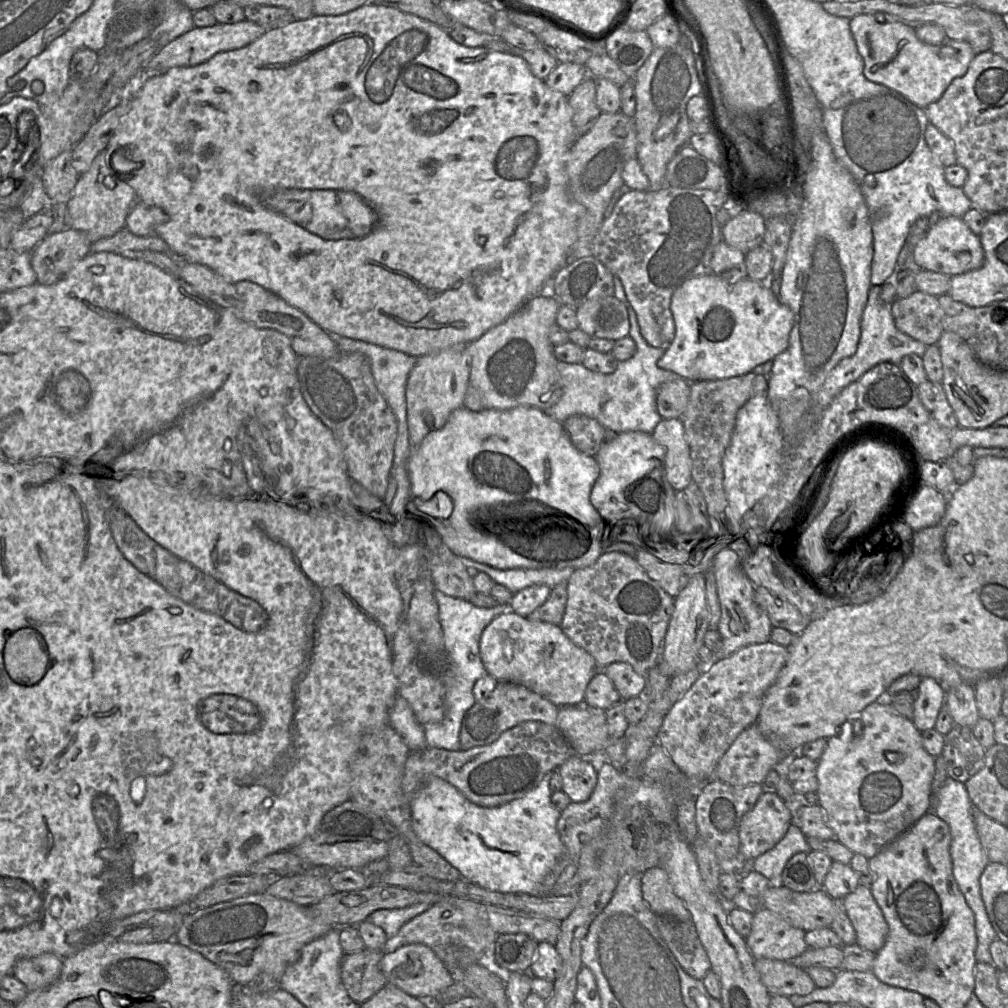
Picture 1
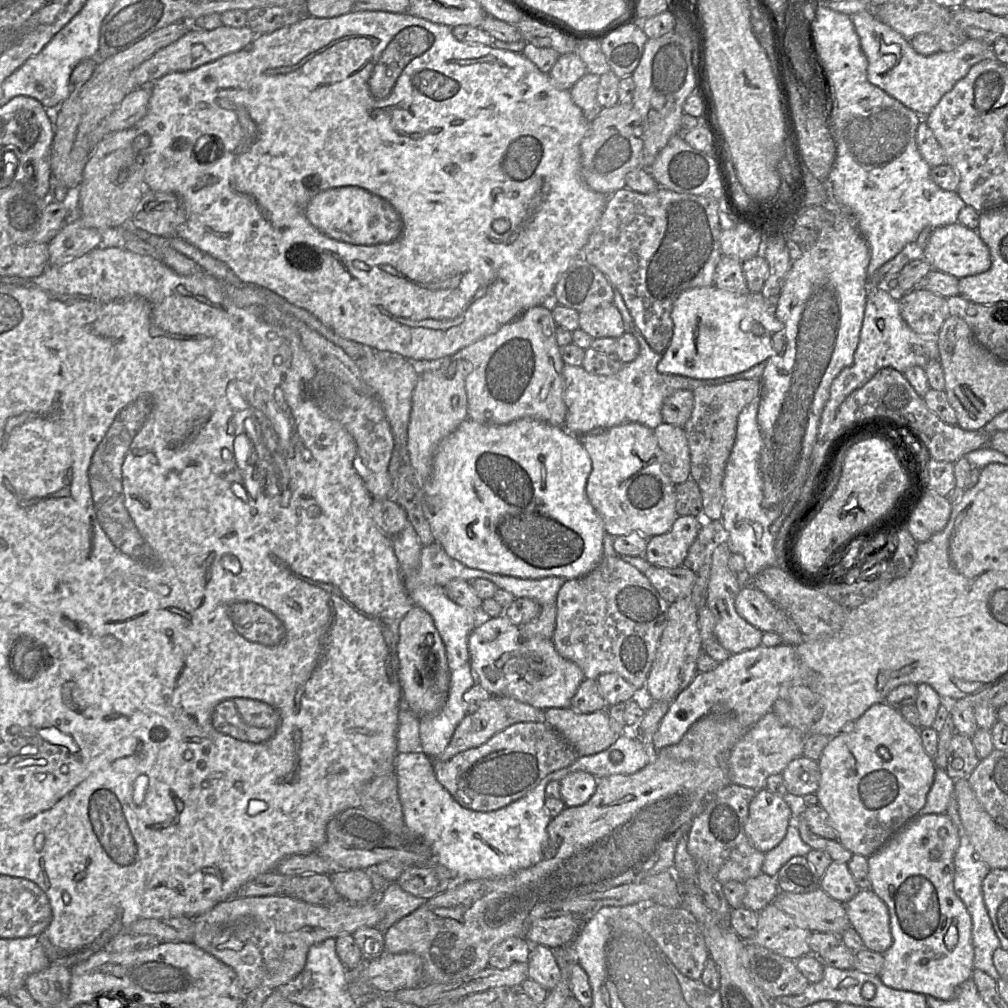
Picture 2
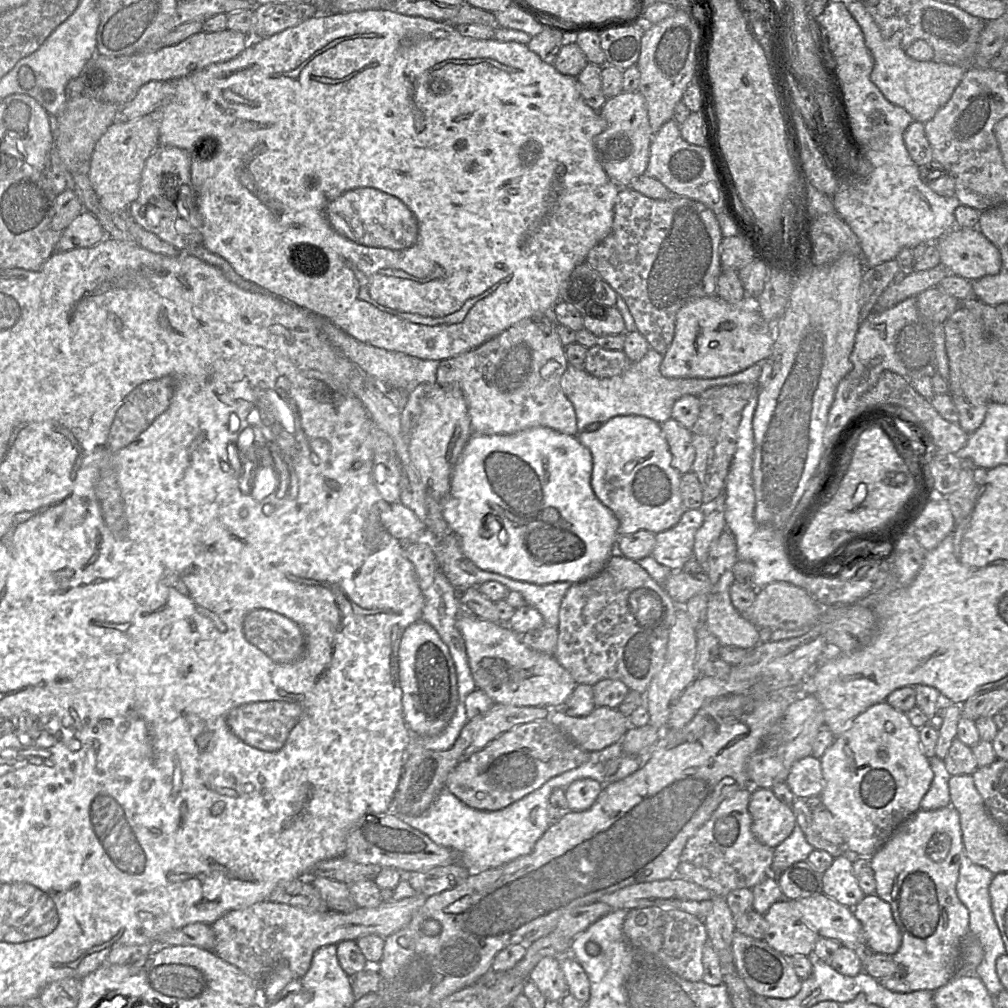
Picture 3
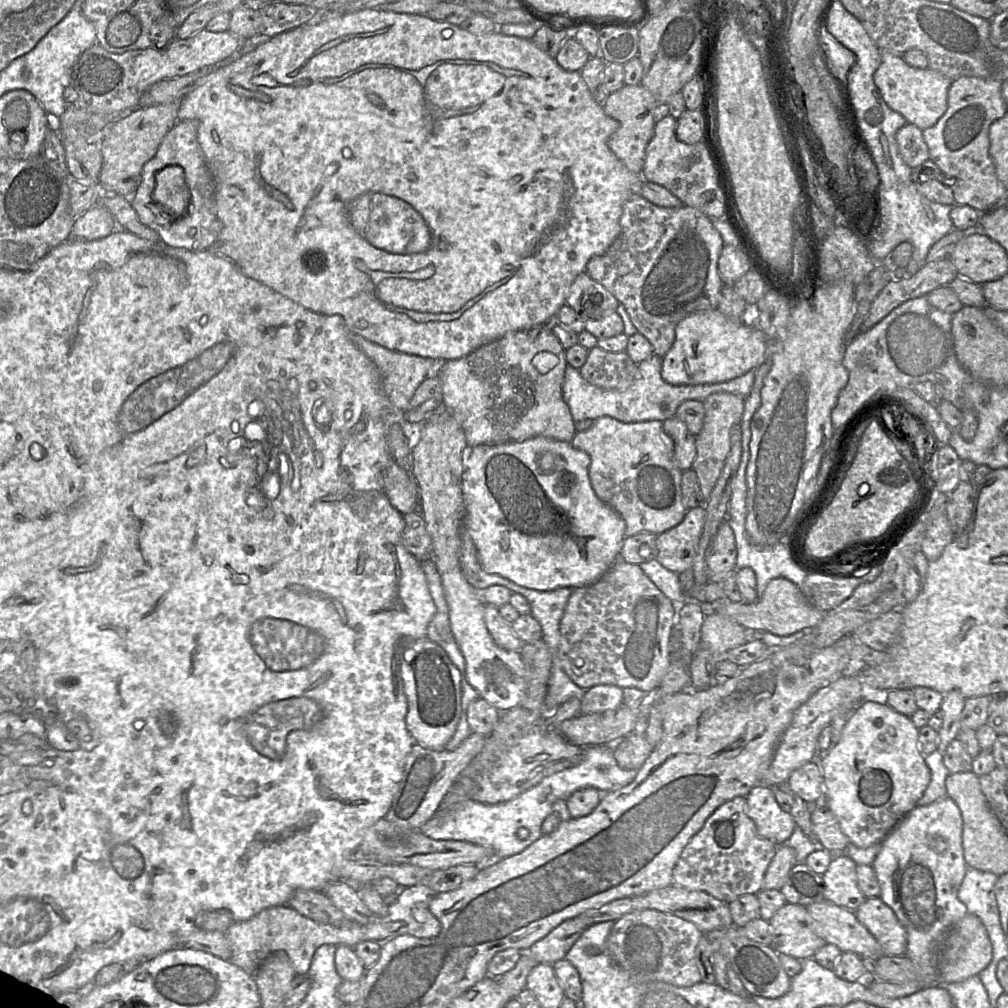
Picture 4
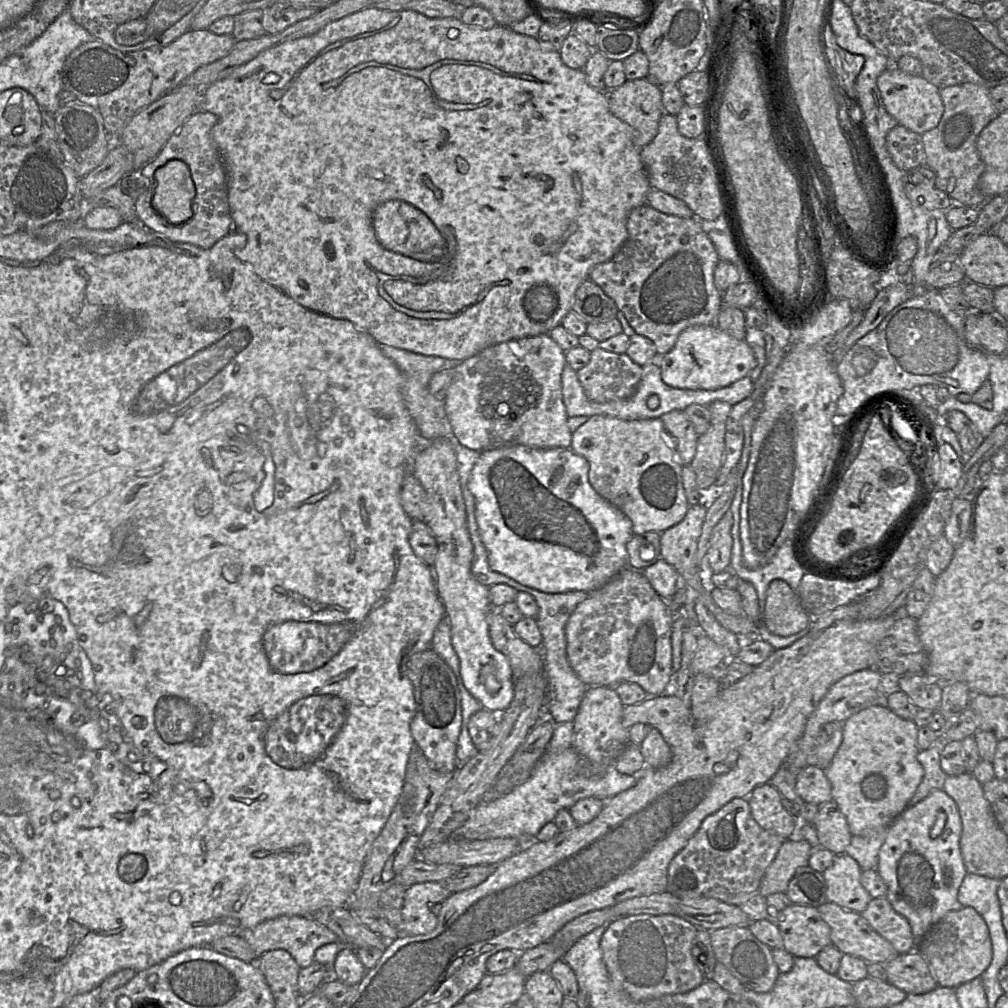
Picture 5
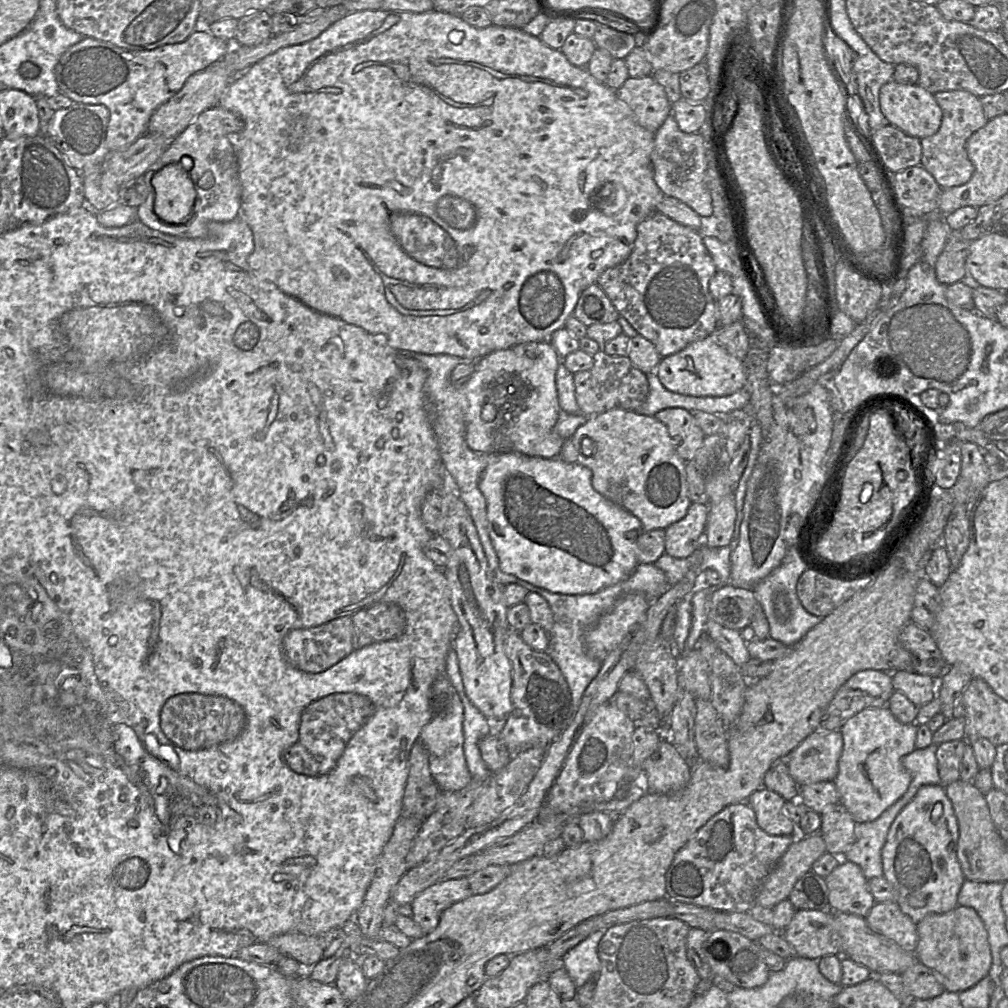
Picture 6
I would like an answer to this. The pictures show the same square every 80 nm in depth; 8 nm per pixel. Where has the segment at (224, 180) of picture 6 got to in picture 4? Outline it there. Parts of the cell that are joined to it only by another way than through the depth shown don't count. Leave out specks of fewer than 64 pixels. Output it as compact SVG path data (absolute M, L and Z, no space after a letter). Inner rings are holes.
M184 120L176 123L163 138L154 157L143 166L141 183L135 196L129 199L141 223L156 231L160 240L171 247L194 252L212 247L217 242L223 228L217 214L215 182L197 138L198 126L197 120ZM168 165L178 165L183 168L191 193L187 212L180 218L172 217L153 200L156 174Z

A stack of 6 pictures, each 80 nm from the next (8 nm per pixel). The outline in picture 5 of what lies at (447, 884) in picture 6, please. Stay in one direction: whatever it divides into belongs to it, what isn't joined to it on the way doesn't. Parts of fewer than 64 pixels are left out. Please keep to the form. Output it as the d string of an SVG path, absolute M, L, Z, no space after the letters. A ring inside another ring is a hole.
M438 881L415 883L403 894L400 934L422 935L432 932L437 926L439 905L451 894Z

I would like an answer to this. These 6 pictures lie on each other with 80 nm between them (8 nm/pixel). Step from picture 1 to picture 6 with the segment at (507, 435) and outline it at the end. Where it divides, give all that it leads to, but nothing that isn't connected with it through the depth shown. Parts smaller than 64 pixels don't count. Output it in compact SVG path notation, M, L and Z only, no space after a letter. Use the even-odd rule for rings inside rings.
M513 452L498 454L492 456L492 462L483 471L478 487L486 502L489 536L499 560L499 567L506 574L557 594L594 594L627 580L639 564L636 544L637 537L642 532L639 519L597 493L591 485L591 471L583 465L567 463L558 457L530 457Z

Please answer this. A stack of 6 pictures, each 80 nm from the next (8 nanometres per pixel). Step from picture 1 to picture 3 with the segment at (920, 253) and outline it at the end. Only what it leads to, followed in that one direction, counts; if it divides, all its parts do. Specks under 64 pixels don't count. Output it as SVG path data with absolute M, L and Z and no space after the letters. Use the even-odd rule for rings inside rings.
M954 227L936 243L941 264L951 274L978 280L1001 270L1000 250L979 229Z

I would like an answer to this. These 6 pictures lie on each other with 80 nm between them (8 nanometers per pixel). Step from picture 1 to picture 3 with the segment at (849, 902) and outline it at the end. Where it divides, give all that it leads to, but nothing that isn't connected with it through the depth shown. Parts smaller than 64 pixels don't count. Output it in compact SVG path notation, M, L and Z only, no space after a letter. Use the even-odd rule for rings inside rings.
M877 894L865 895L853 908L862 925L865 943L874 953L894 955L901 946L901 932L891 906Z

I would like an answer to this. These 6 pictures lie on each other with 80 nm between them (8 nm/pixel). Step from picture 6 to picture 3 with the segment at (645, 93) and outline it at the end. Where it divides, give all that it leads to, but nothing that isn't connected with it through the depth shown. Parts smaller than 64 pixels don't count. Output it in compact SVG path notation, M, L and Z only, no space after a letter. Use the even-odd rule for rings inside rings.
M621 92L602 106L599 114L607 122L606 129L594 138L597 158L608 177L619 186L627 187L635 178L645 174L653 133L649 124L643 95Z

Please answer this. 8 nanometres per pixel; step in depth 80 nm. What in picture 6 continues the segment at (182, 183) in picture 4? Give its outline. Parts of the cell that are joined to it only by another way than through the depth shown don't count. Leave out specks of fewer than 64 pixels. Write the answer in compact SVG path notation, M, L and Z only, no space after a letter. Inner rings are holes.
M182 162L171 163L153 176L154 211L168 223L180 223L193 215L195 185Z

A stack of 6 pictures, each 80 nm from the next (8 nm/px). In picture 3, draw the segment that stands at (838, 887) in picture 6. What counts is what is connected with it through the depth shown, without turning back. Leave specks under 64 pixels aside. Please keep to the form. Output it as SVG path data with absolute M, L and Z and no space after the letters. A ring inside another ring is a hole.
M847 851L833 858L831 866L822 875L822 893L849 908L854 908L865 896L853 871L853 858Z

